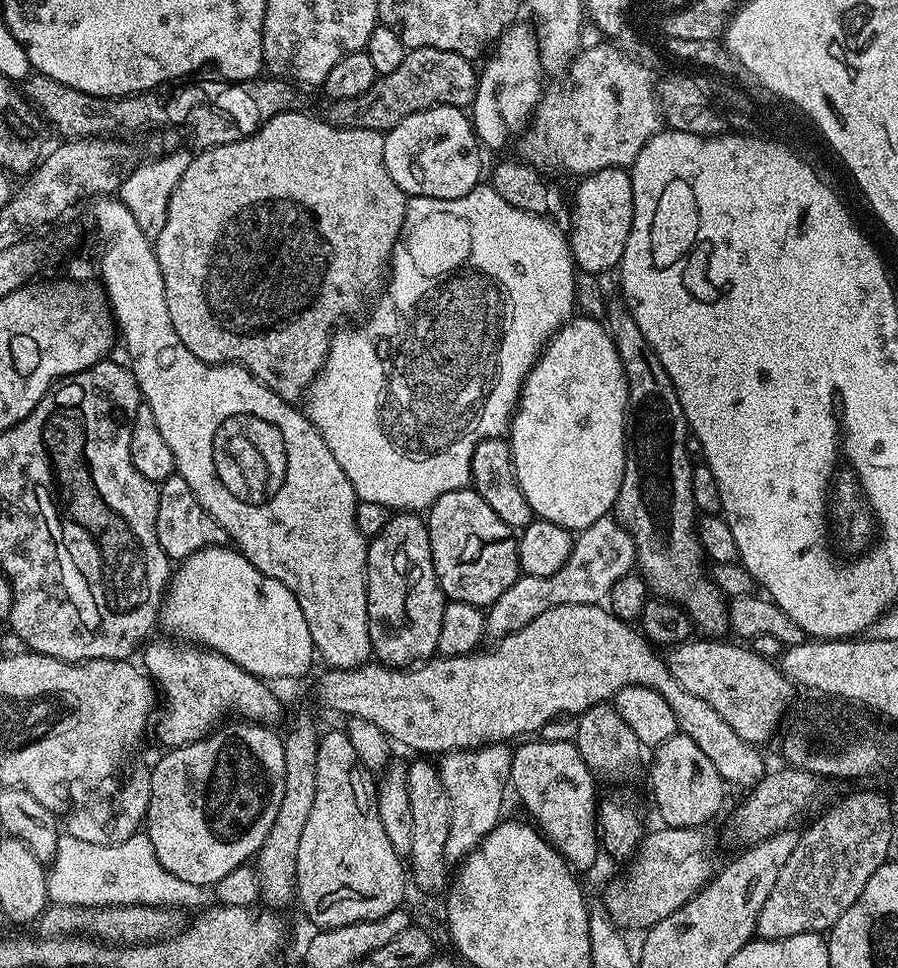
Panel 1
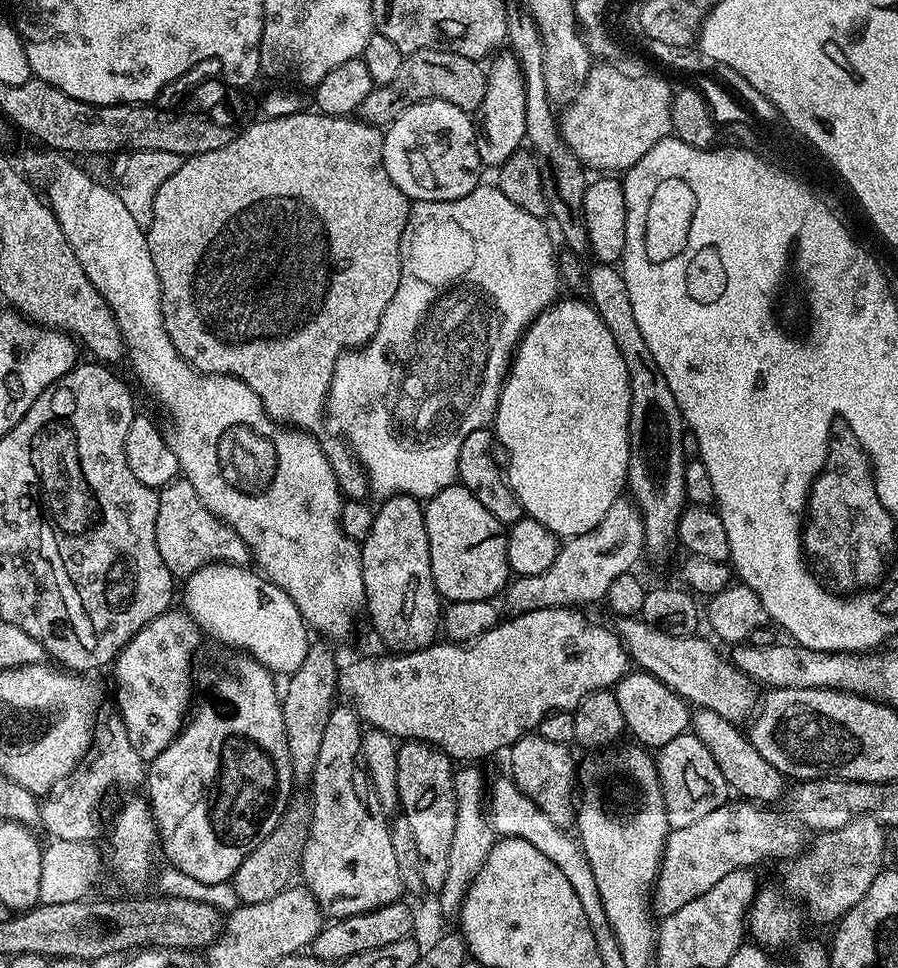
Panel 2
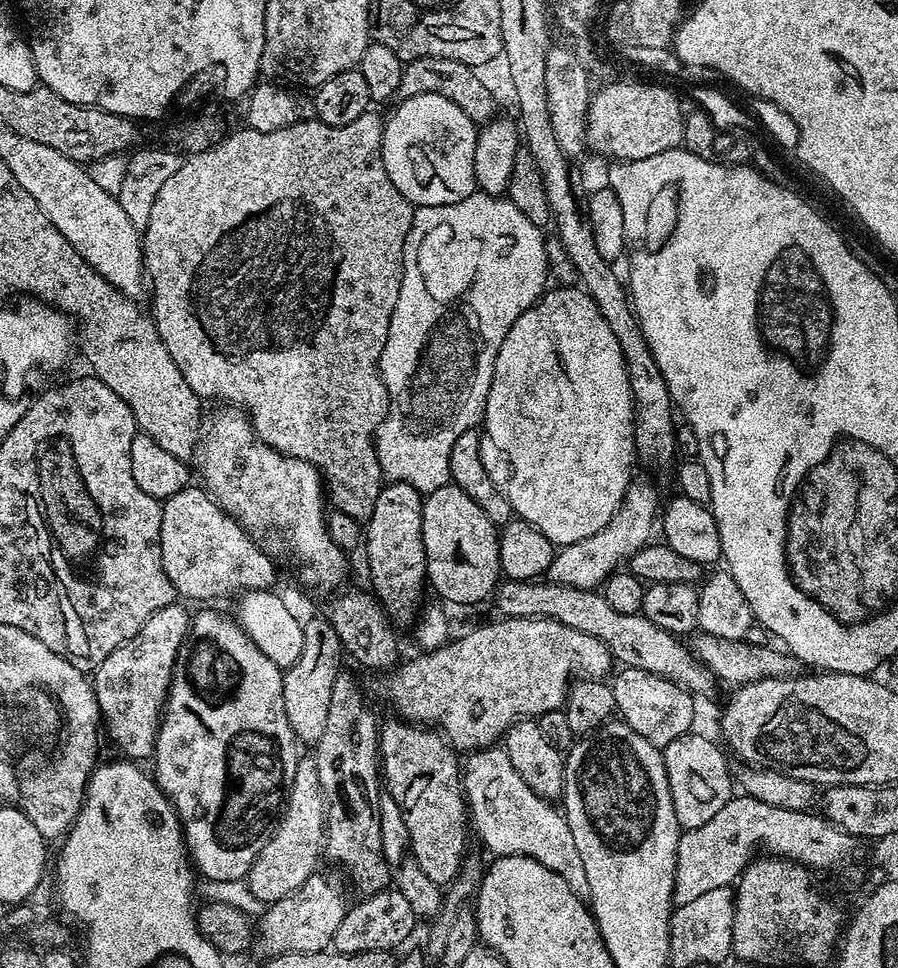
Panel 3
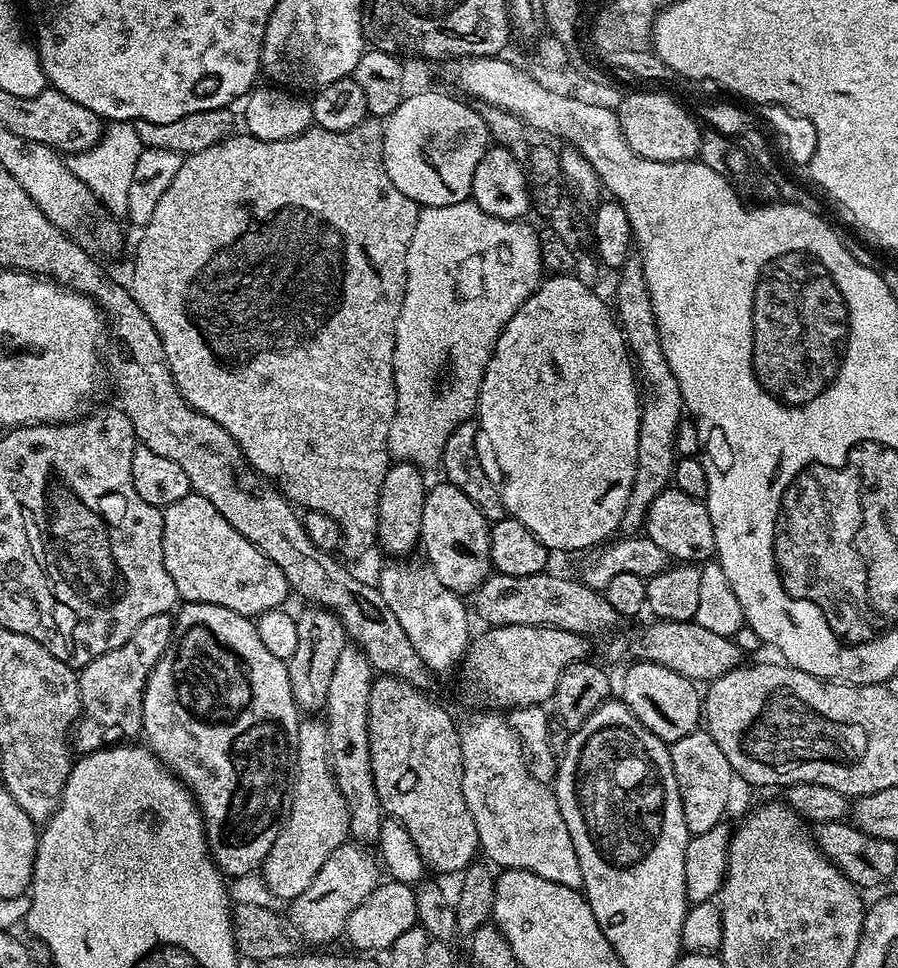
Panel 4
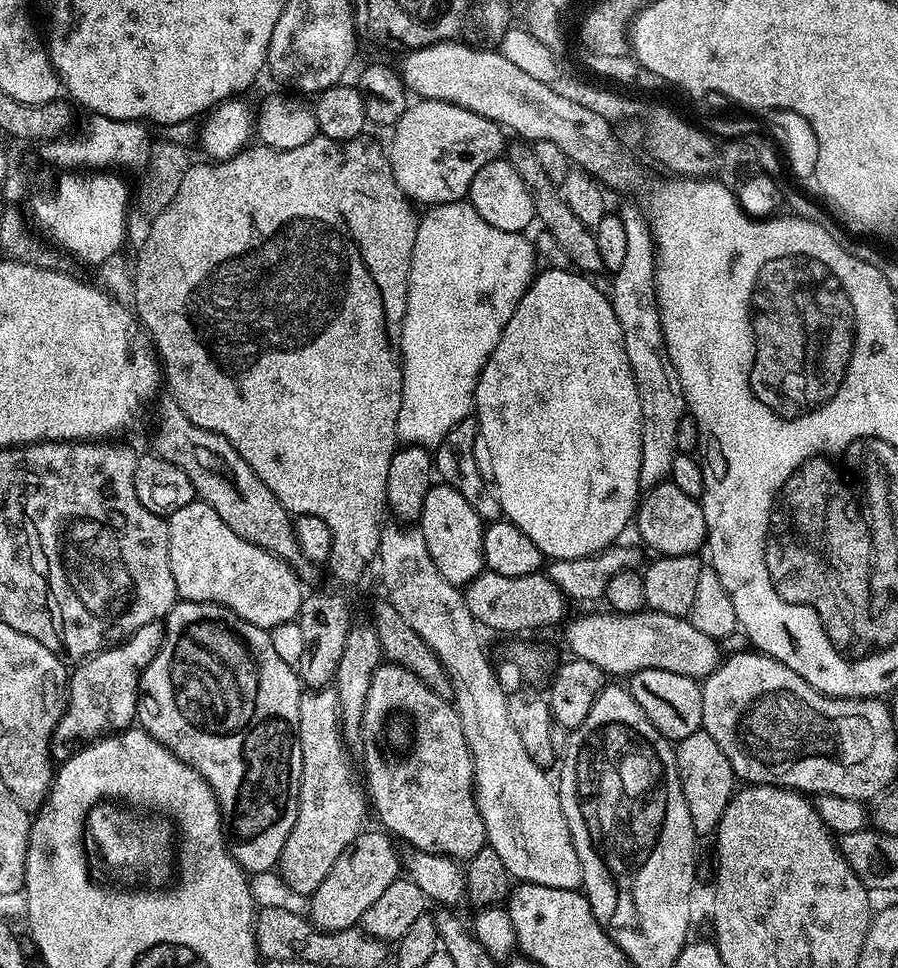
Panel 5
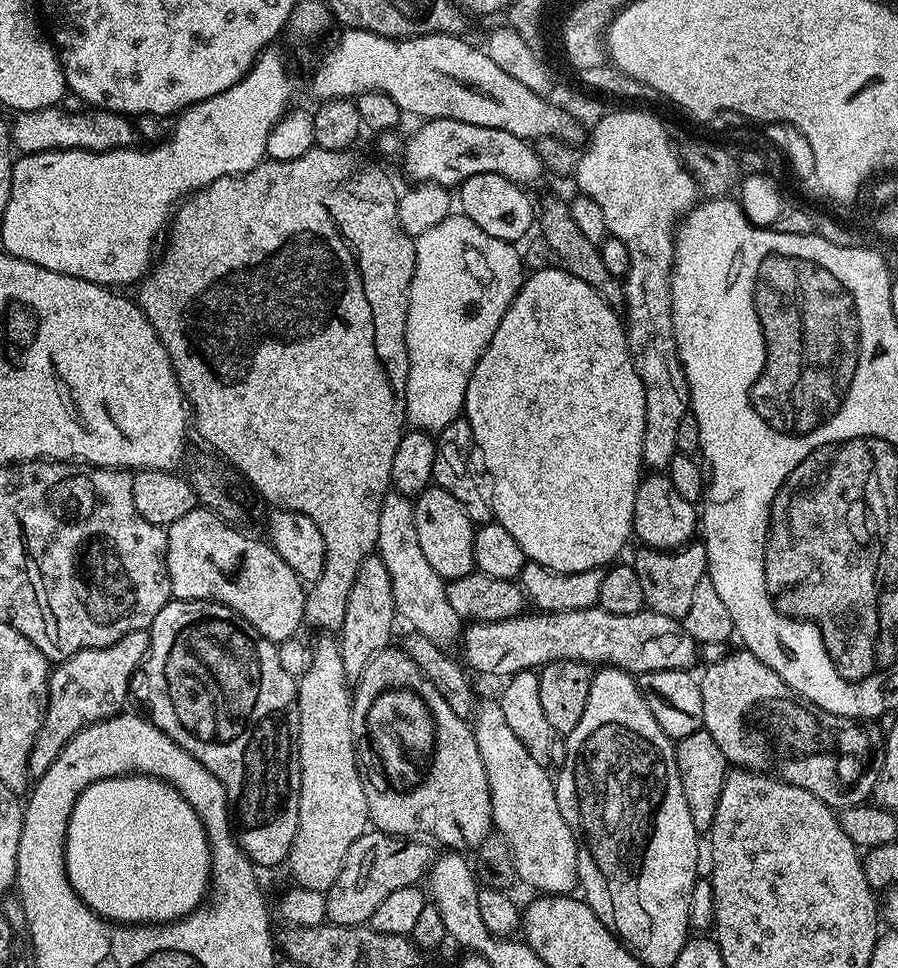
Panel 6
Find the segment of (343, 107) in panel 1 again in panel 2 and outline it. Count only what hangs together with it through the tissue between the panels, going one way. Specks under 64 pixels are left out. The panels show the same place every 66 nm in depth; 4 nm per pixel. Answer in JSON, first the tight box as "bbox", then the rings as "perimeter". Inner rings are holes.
{"bbox":[358,48,488,126],"perimeter":[[[423,48],[405,55],[402,67],[398,69],[398,78],[394,82],[377,84],[362,102],[358,116],[366,124],[387,126],[393,124],[410,106],[421,104],[427,100],[441,100],[458,106],[469,114],[479,113],[482,102],[486,98],[488,76],[480,69],[477,61],[466,58],[462,54],[454,54],[437,48]]]}

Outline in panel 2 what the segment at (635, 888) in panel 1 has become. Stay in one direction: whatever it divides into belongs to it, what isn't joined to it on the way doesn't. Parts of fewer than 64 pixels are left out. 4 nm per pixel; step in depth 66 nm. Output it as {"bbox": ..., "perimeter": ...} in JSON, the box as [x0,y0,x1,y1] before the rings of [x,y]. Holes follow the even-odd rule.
{"bbox":[652,798,805,917],"perimeter":[[[743,798],[735,802],[718,806],[718,810],[706,814],[702,822],[669,831],[664,856],[660,859],[660,875],[656,877],[652,894],[652,910],[657,917],[682,910],[686,902],[694,902],[694,898],[706,894],[710,886],[722,882],[722,878],[734,874],[734,870],[755,869],[764,859],[788,862],[805,851],[805,829],[787,815],[778,816],[772,812],[774,810]]]}

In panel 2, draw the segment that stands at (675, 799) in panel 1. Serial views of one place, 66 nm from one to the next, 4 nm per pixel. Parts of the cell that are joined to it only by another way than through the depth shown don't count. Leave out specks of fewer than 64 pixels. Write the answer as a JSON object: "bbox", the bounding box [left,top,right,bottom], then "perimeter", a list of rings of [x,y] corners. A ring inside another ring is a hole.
{"bbox":[654,731,730,829],"perimeter":[[[691,731],[683,732],[678,738],[666,742],[666,746],[655,753],[654,759],[669,829],[702,822],[706,814],[729,803],[730,789],[726,778],[722,778],[722,770],[718,770],[718,762],[714,762],[714,754],[710,754],[710,750],[706,750],[704,743]]]}

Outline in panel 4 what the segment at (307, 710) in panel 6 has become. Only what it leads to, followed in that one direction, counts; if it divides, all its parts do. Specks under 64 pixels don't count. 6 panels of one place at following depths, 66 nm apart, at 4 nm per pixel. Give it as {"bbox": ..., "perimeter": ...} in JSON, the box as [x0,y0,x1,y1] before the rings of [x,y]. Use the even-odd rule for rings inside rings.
{"bbox":[262,718,349,902],"perimeter":[[[320,718],[301,719],[298,726],[298,742],[296,743],[296,776],[292,780],[292,805],[288,816],[280,826],[278,838],[274,838],[274,846],[270,846],[270,854],[266,854],[262,865],[262,877],[267,891],[276,895],[284,902],[291,902],[314,882],[314,874],[322,870],[326,858],[341,844],[349,839],[348,831],[348,800],[342,794],[338,782],[332,773],[328,757],[328,725]]]}

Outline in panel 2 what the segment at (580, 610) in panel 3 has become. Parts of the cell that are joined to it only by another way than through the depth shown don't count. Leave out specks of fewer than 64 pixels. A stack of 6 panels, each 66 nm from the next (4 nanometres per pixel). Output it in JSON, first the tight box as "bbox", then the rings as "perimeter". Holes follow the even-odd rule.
{"bbox":[614,618,758,725],"perimeter":[[[620,618],[615,621],[614,631],[619,636],[624,649],[628,651],[628,659],[639,671],[648,672],[658,682],[670,686],[670,690],[677,692],[683,700],[697,709],[705,708],[722,718],[726,718],[734,725],[739,725],[740,720],[747,721],[757,711],[758,691],[757,685],[746,674],[742,674],[727,659],[720,657],[717,645],[711,639],[703,640],[703,635],[675,636],[666,634],[654,626],[650,626],[642,618]]]}

